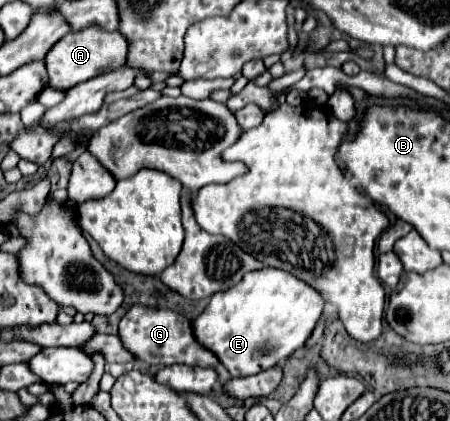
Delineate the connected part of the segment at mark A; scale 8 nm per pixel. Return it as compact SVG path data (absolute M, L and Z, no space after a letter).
M91 25L81 31L69 33L63 39L59 39L45 57L45 65L49 73L49 87L67 91L73 85L83 83L95 75L123 67L125 57L127 57L127 41L125 41L125 35L119 31L111 33L97 25Z

